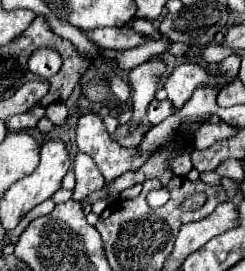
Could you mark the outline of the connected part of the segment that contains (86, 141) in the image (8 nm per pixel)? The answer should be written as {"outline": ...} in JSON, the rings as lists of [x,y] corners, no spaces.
{"outline":[[[90,112],[90,114],[84,114],[84,116],[78,120],[78,126],[76,126],[76,146],[78,146],[80,152],[92,156],[92,160],[94,160],[96,166],[100,168],[100,172],[102,172],[102,176],[104,176],[106,182],[116,180],[120,174],[128,172],[128,170],[138,170],[140,166],[156,152],[156,150],[154,150],[140,154],[136,147],[130,148],[130,150],[128,150],[128,148],[122,148],[120,144],[116,144],[116,142],[108,136],[106,126],[102,124],[100,116],[98,116],[98,114],[92,114],[92,112]]]}

